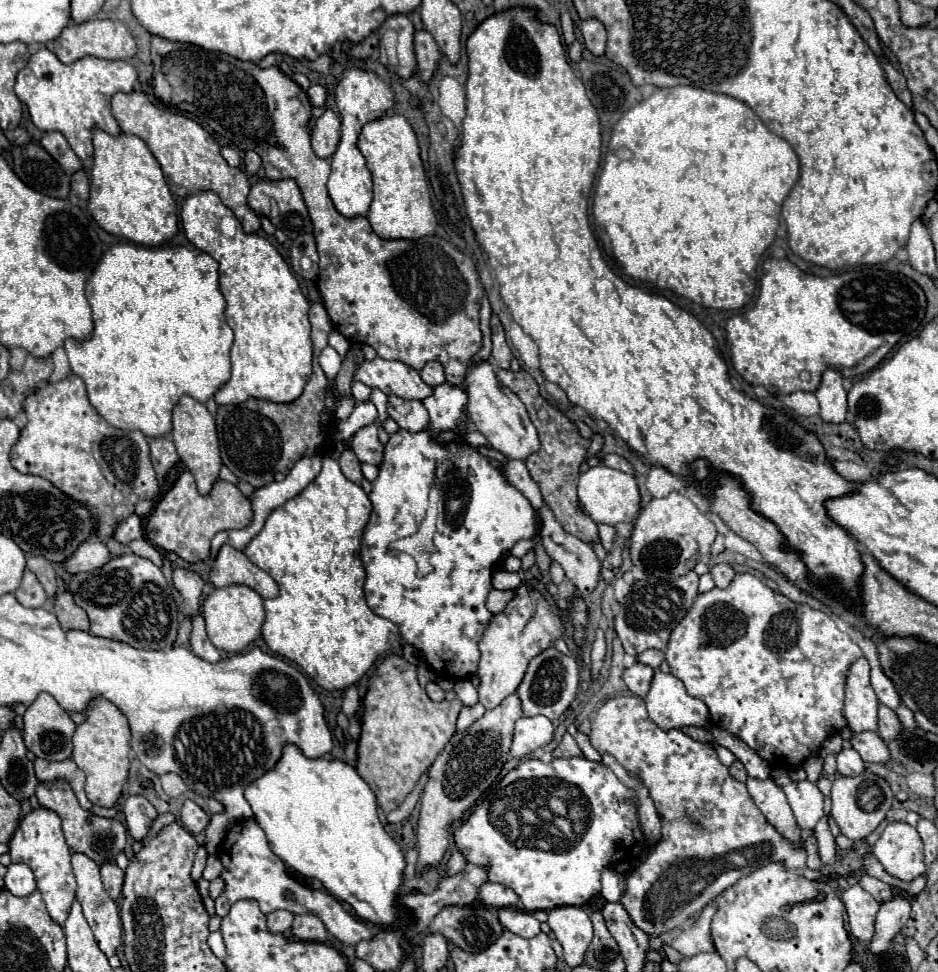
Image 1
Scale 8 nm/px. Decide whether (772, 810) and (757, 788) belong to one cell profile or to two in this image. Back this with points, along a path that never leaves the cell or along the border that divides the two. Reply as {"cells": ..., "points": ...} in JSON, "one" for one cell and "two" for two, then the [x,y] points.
{"cells":"one","points":[[773,792]]}

